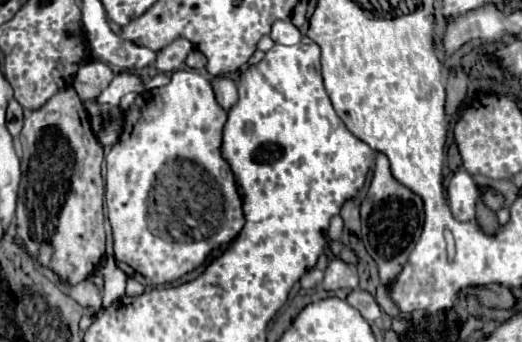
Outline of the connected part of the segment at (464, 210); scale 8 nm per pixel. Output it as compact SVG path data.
M457 171L447 187L447 201L451 213L457 221L473 221L475 219L475 203L479 199L479 189L473 177L467 171Z

